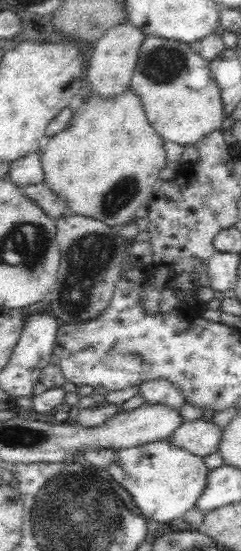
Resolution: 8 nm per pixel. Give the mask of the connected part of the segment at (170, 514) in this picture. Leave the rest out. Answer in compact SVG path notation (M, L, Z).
M163 439L121 449L109 464L108 471L113 481L129 492L137 509L147 519L151 519L151 525L155 527L155 523L159 523L163 527L173 519L183 517L194 507L197 498L207 487L207 477L211 470L205 466L205 457L193 455L171 444L171 440Z

